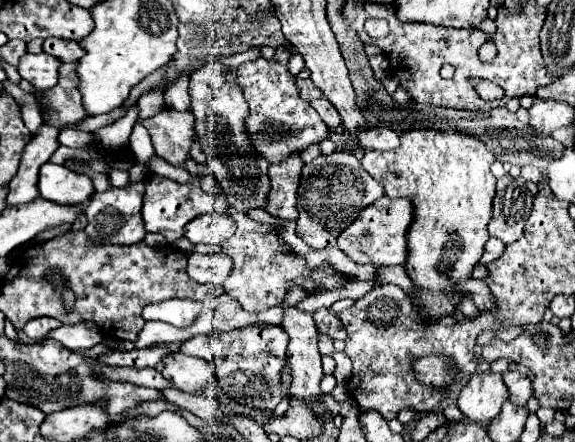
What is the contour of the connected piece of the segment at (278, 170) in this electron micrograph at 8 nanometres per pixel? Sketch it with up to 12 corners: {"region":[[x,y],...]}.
{"region":[[299,154],[269,166],[265,212],[297,220]]}

